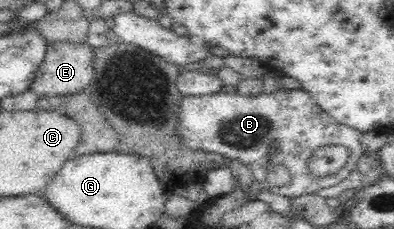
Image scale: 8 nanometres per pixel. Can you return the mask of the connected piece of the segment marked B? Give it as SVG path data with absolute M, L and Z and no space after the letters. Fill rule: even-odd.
M300 88L279 89L271 94L261 93L251 97L221 91L199 96L182 96L174 135L189 150L205 150L238 160L252 170L254 178L260 182L265 191L285 197L299 197L343 182L364 154L363 145L359 140L360 132L335 122ZM275 138L278 140L280 153L267 159L267 146ZM337 145L349 151L347 162L337 172L327 177L316 177L311 174L309 169L311 156L319 148ZM273 165L287 168L292 176L289 184L275 186L269 182L267 174Z

